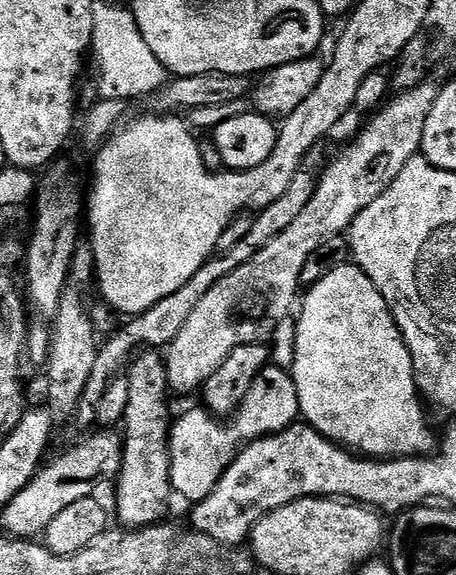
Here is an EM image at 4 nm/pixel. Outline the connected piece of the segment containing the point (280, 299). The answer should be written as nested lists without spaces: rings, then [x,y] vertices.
[[[431,81],[419,83],[409,91],[401,91],[395,97],[389,98],[369,118],[369,123],[360,131],[360,136],[329,165],[324,171],[324,176],[319,176],[315,184],[315,191],[310,197],[309,204],[301,210],[298,217],[287,229],[278,233],[260,250],[249,254],[236,268],[225,270],[224,275],[212,286],[204,297],[197,301],[193,311],[177,331],[177,336],[169,341],[163,348],[164,367],[168,371],[168,385],[173,392],[180,391],[184,383],[180,378],[187,371],[193,371],[199,377],[213,375],[225,357],[235,349],[247,343],[259,344],[267,340],[273,332],[277,320],[285,314],[300,287],[300,274],[316,254],[319,243],[330,234],[344,233],[351,228],[356,220],[356,215],[379,197],[394,177],[398,175],[415,158],[422,145],[422,133],[426,129],[426,117],[430,117],[430,109],[434,109],[434,101],[438,97],[440,87]]]

